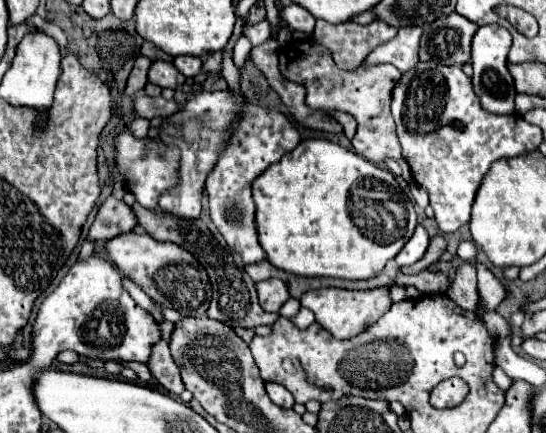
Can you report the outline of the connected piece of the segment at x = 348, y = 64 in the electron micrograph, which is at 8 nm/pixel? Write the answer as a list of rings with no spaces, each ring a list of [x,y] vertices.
[[[317,19],[313,41],[331,53],[339,69],[353,71],[381,41],[387,41],[393,35],[395,29],[381,25],[379,21],[373,21],[369,25],[357,25],[351,21],[331,25],[323,19]]]

